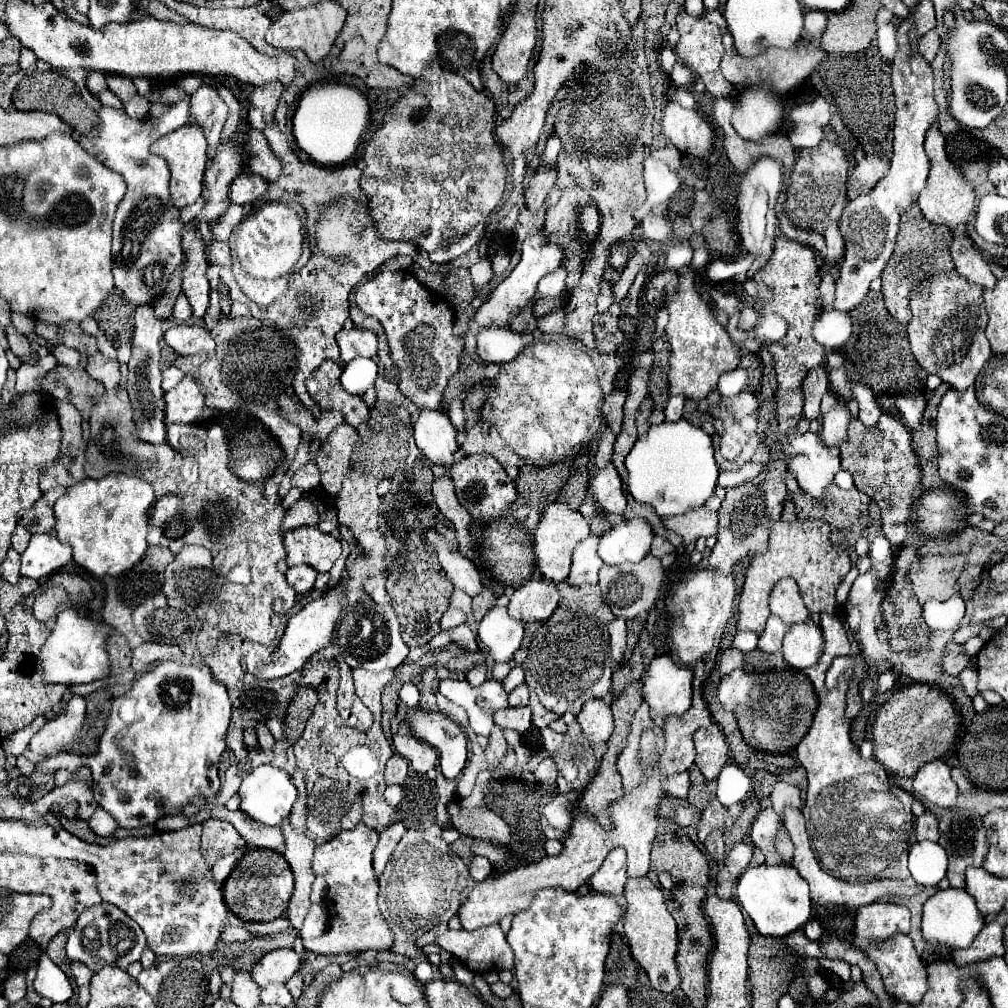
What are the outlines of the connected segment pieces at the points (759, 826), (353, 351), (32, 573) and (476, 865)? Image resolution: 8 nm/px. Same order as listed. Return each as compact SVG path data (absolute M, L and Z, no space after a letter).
M769 807L757 815L757 819L753 821L753 827L751 827L751 841L755 847L759 847L763 851L767 865L779 863L779 853L775 851L775 833L777 833L779 823L781 823L779 817Z
M341 329L337 333L337 345L341 349L341 359L349 363L355 357L375 357L377 355L377 337L367 329Z
M33 535L29 547L21 555L21 575L39 581L65 567L69 561L69 545L63 545L55 535Z
M475 857L473 861L471 861L471 877L475 879L475 881L483 881L491 871L493 871L493 865L489 863L489 859L487 857Z

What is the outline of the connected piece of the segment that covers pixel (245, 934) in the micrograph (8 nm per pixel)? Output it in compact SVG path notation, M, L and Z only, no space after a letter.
M227 926L225 931L223 931L223 935L221 935L221 939L228 943L243 943L251 938L253 938L253 935L244 926Z

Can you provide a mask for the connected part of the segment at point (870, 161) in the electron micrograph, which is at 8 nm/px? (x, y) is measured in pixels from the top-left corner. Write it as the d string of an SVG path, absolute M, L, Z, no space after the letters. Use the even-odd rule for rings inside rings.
M867 155L863 161L857 163L853 173L849 175L849 199L857 197L867 187L871 189L873 183L877 183L887 171L889 171L889 159L887 157Z

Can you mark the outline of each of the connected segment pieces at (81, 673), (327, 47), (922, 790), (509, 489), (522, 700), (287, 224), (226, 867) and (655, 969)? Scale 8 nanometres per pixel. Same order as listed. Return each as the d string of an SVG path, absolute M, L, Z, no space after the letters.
M63 611L57 617L51 637L41 649L41 667L45 671L45 683L81 685L95 679L105 679L109 675L109 655L105 649L111 629L95 623L93 619L81 617L75 611Z
M321 1L321 3L305 7L305 9L295 9L295 11L283 13L277 21L271 23L271 27L267 31L267 43L277 49L285 49L285 51L301 49L307 53L307 57L313 63L317 63L329 55L339 31L343 29L345 17L347 17L347 11L335 1Z
M931 761L925 763L917 775L915 775L915 793L931 803L935 803L937 807L945 807L951 809L955 807L957 801L957 785L951 779L951 771L943 761Z
M469 455L451 467L451 479L455 483L455 495L459 503L471 513L473 519L491 523L507 511L507 507L517 499L513 481L507 477L505 469L491 455Z
M521 683L509 693L509 705L517 707L517 705L527 705L527 703L529 703L529 687L527 683Z
M243 171L239 177L235 177L235 181L229 187L230 204L237 203L243 207L244 211L243 221L231 233L231 239L229 239L233 263L235 263L235 257L239 257L241 265L245 267L261 267L259 277L263 279L293 271L295 263L301 257L303 239L305 239L303 221L299 219L297 211L291 205L283 201L257 200L267 191L269 183L273 182L268 182L251 171Z
M245 845L245 847L241 847L241 849L237 849L235 853L231 853L231 855L225 855L225 857L221 857L215 865L213 865L213 875L215 875L215 883L223 883L225 879L227 879L227 875L231 873L231 869L235 867L235 863L243 857L243 853L249 849L249 845Z
M649 877L627 879L625 899L627 899L627 911L623 915L623 925L625 925L625 937L629 941L633 959L647 971L649 981L657 991L673 993L681 983L677 965L675 965L677 923L665 907L661 889L655 887Z

